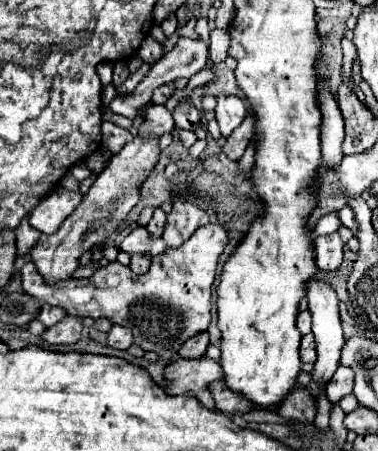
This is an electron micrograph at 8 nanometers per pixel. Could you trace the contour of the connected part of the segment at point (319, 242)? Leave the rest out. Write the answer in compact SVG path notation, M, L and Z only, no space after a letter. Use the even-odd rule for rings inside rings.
M339 233L315 239L315 263L323 271L335 271L343 261L343 241Z

